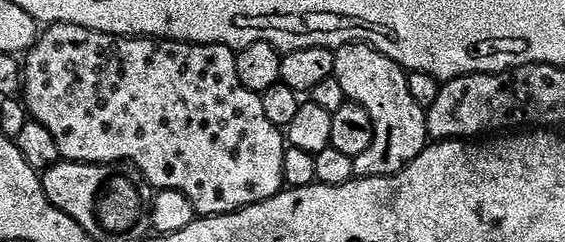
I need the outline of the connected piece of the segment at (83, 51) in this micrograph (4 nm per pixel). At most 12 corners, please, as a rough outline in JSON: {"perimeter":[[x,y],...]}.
{"perimeter":[[55,23],[26,111],[198,216],[285,187],[237,51]]}

